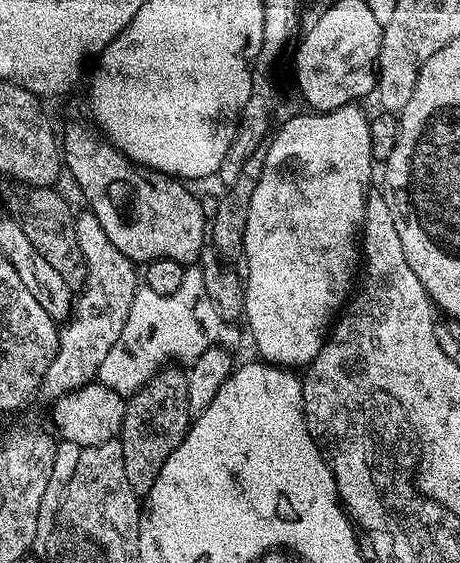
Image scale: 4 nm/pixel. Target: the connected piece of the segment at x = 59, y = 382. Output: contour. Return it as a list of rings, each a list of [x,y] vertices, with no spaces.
[[[87,208],[81,210],[82,212],[79,211],[76,214],[76,235],[78,248],[82,248],[82,260],[86,264],[86,280],[75,299],[71,318],[60,330],[60,343],[54,360],[44,373],[42,390],[43,393],[48,393],[49,399],[52,400],[62,397],[63,394],[72,394],[76,390],[81,390],[83,386],[87,386],[89,382],[97,381],[96,373],[98,368],[102,368],[102,360],[106,360],[106,352],[110,352],[118,336],[122,336],[122,327],[126,324],[126,316],[130,316],[130,304],[134,304],[134,296],[138,289],[137,263],[122,256],[122,252],[118,252],[118,248],[110,244],[110,236],[106,236],[102,224],[98,224],[98,216],[94,216]]]

